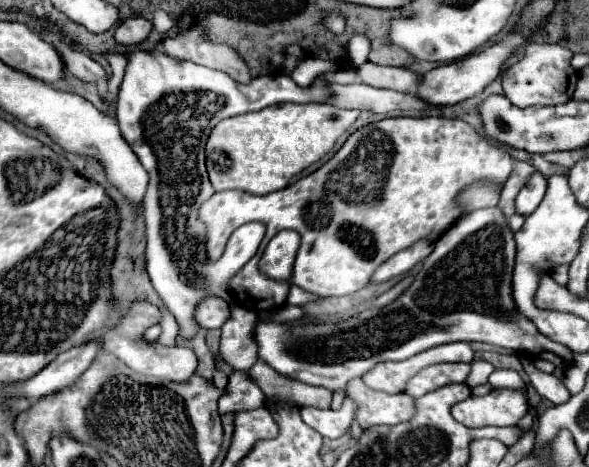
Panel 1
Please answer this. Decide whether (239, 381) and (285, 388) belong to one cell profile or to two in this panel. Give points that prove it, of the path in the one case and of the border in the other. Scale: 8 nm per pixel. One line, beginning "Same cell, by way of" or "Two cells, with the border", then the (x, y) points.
Two cells, with the border (249, 370), (251, 379), (253, 379), (253, 381), (255, 381), (259, 385), (262, 394), (264, 394), (265, 403)

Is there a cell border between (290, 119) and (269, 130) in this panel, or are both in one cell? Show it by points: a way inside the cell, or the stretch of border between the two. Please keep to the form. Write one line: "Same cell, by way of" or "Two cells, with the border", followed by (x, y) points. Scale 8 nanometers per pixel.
Same cell, by way of (273, 124)

